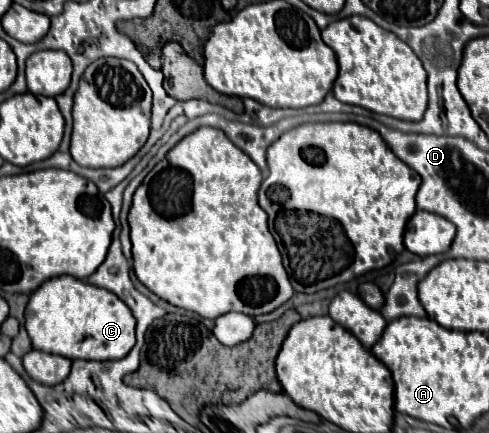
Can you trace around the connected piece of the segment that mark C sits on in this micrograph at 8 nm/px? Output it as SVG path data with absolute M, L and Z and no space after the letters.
M72 276L44 282L32 292L26 306L26 330L36 350L58 354L70 360L118 360L134 346L136 320L120 298L104 288Z

